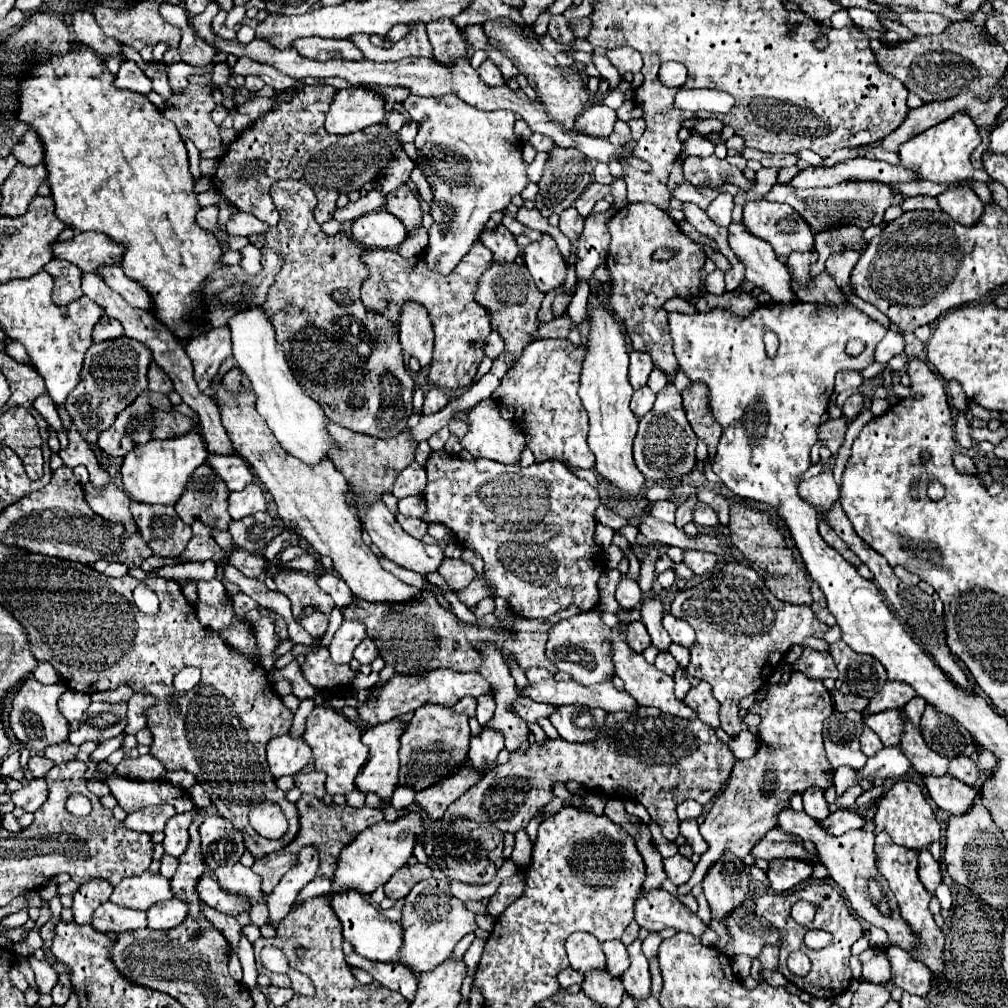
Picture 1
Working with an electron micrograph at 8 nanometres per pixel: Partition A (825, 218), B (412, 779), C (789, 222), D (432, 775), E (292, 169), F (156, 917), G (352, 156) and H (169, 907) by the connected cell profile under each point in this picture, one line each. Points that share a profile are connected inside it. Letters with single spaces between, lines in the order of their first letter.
A
B D
C
E G
F H

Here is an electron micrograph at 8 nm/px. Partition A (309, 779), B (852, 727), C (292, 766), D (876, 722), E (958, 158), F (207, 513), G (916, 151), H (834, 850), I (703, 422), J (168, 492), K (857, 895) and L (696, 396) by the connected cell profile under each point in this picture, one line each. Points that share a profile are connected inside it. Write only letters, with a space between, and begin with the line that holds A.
A
B
C
D
E G
F
H K
I L
J

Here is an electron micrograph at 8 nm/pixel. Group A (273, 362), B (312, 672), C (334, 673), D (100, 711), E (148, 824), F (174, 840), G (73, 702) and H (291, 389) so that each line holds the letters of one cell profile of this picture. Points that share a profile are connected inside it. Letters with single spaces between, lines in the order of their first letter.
A H
B C
D
E
F
G

